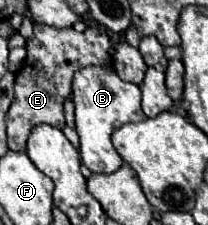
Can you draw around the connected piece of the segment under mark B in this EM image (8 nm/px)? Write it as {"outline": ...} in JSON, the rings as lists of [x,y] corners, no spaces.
{"outline":[[[89,66],[75,72],[73,78],[73,104],[75,104],[75,130],[81,138],[79,154],[91,172],[115,172],[121,168],[123,158],[117,154],[111,134],[127,122],[145,118],[141,110],[141,90],[137,84],[123,82],[113,70]]]}

